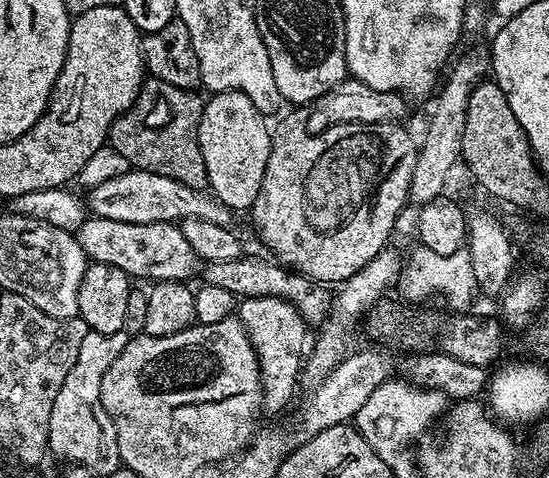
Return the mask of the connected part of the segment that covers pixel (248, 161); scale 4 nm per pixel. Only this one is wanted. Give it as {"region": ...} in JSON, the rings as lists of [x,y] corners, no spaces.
{"region":[[[240,91],[215,93],[209,99],[211,101],[207,100],[202,106],[202,118],[198,128],[200,151],[204,155],[204,167],[208,171],[206,183],[209,192],[223,201],[231,211],[249,210],[262,186],[272,148],[272,136],[270,137],[270,129],[266,126],[267,118],[258,110],[256,103],[252,103],[252,99],[248,99],[248,95]]]}

